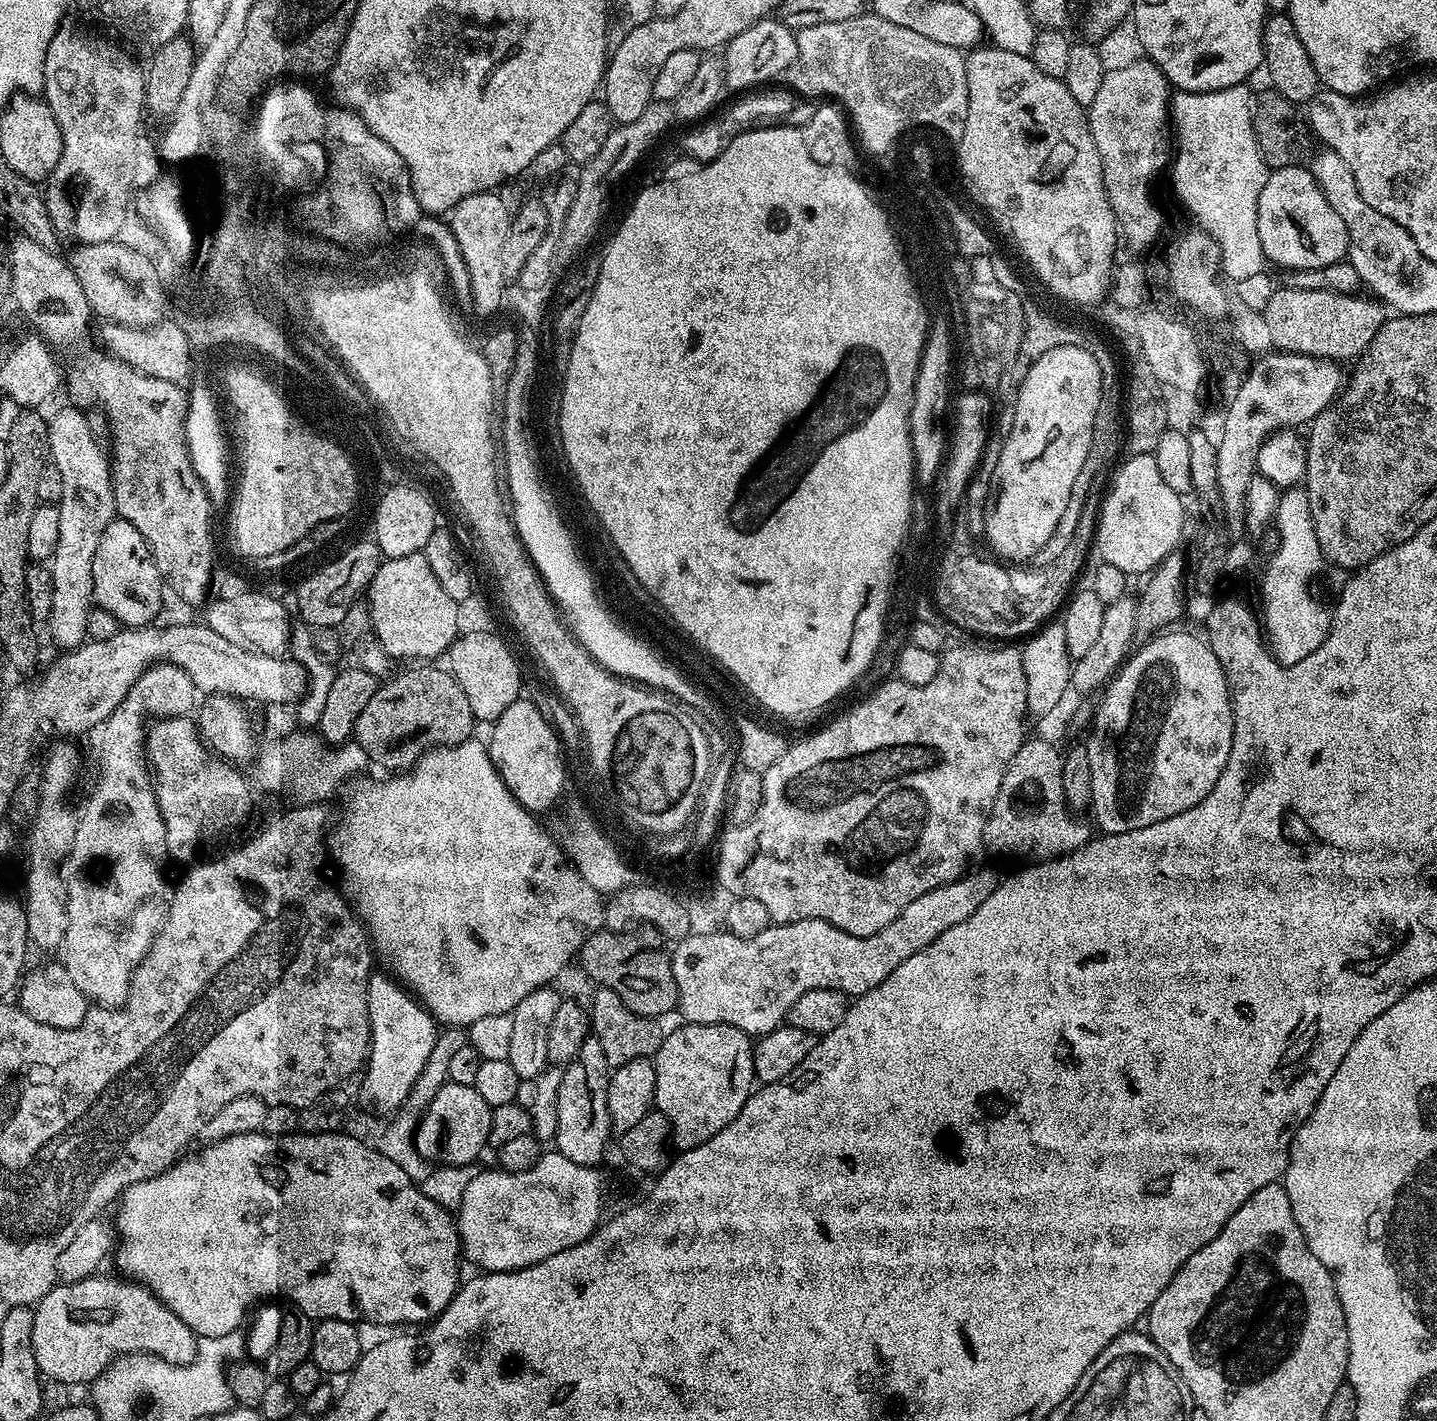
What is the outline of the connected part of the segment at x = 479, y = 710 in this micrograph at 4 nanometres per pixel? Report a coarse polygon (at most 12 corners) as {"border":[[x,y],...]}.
{"border":[[491,636],[455,641],[450,671],[477,721],[494,722],[516,688]]}

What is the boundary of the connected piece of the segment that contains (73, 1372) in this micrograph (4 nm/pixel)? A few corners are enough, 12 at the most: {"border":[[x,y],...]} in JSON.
{"border":[[97,1274],[34,1306],[30,1360],[60,1384],[118,1356],[189,1364],[195,1332],[142,1284]]}

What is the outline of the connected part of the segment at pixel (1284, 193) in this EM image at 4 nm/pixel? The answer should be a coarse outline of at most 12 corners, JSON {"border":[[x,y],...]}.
{"border":[[1307,167],[1272,168],[1258,242],[1280,270],[1325,268],[1348,235]]}

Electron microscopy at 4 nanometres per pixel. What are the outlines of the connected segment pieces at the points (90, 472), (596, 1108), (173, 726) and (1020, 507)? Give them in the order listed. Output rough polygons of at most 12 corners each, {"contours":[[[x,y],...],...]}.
{"contours":[[[87,411],[48,420],[62,474],[54,603],[60,650],[85,643],[102,530],[117,519],[112,461]],[[595,1038],[563,1069],[555,1151],[596,1166],[614,1136]],[[191,715],[157,719],[146,756],[168,855],[251,814],[239,767]],[[1074,345],[1029,367],[983,539],[1028,562],[1089,453],[1105,369]]]}

